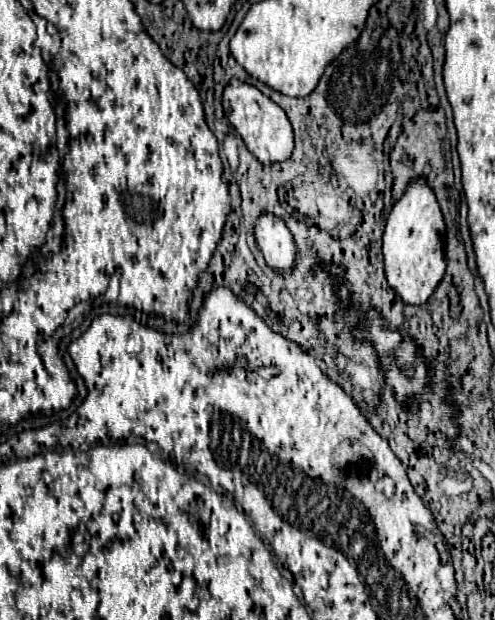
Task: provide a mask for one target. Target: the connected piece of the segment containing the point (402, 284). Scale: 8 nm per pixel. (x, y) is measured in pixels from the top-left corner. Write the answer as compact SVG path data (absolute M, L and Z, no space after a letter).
M419 176L403 192L401 200L393 204L393 210L387 218L383 234L383 256L385 256L385 274L389 286L397 296L407 304L425 304L441 282L447 262L443 250L445 222L429 182Z

